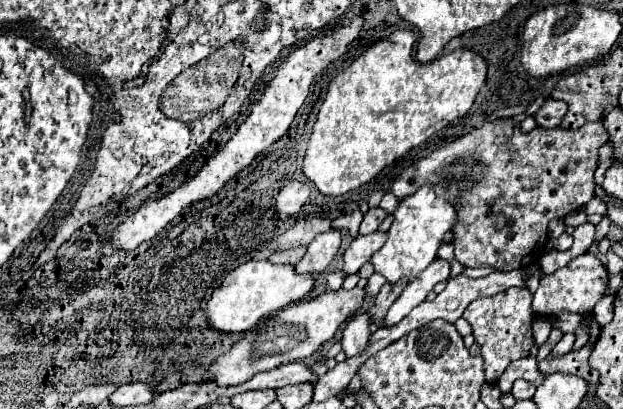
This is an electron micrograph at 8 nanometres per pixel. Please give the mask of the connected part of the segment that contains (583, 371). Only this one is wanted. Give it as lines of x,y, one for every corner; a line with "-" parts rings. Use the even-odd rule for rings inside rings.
589,340
581,350
571,350
565,356
547,356
537,364
541,374
551,374
551,372
567,372
585,378
589,384
597,386
599,374
589,366
589,356
595,346
595,340

